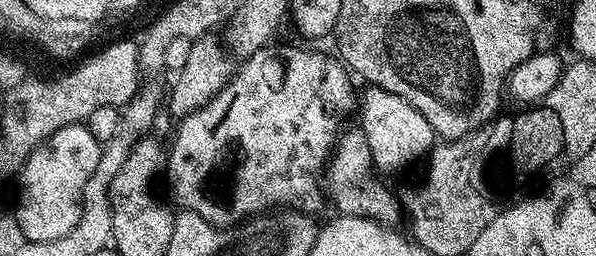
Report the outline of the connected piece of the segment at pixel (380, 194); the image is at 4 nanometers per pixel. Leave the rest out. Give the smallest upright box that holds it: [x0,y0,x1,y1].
[324,127,403,226]

